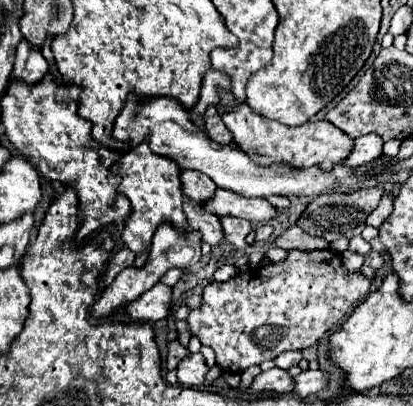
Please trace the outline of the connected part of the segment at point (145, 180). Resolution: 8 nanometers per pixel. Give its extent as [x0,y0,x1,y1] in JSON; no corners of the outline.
[113,141,187,267]

